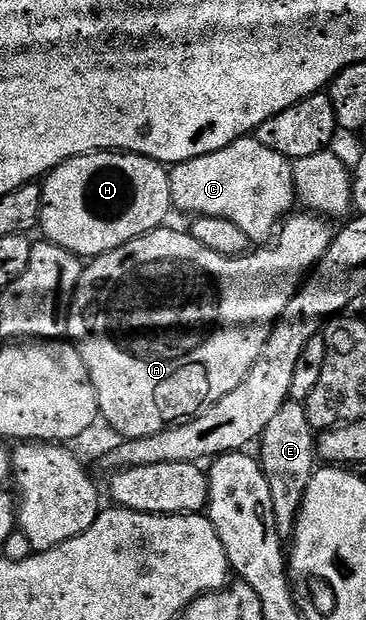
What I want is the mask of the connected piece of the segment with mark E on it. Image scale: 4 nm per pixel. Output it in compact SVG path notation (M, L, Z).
M293 399L277 410L276 417L269 422L259 440L261 454L259 461L273 499L274 517L277 530L284 540L294 535L296 518L303 505L305 490L308 489L317 470L317 438L314 428L309 426L306 407Z

